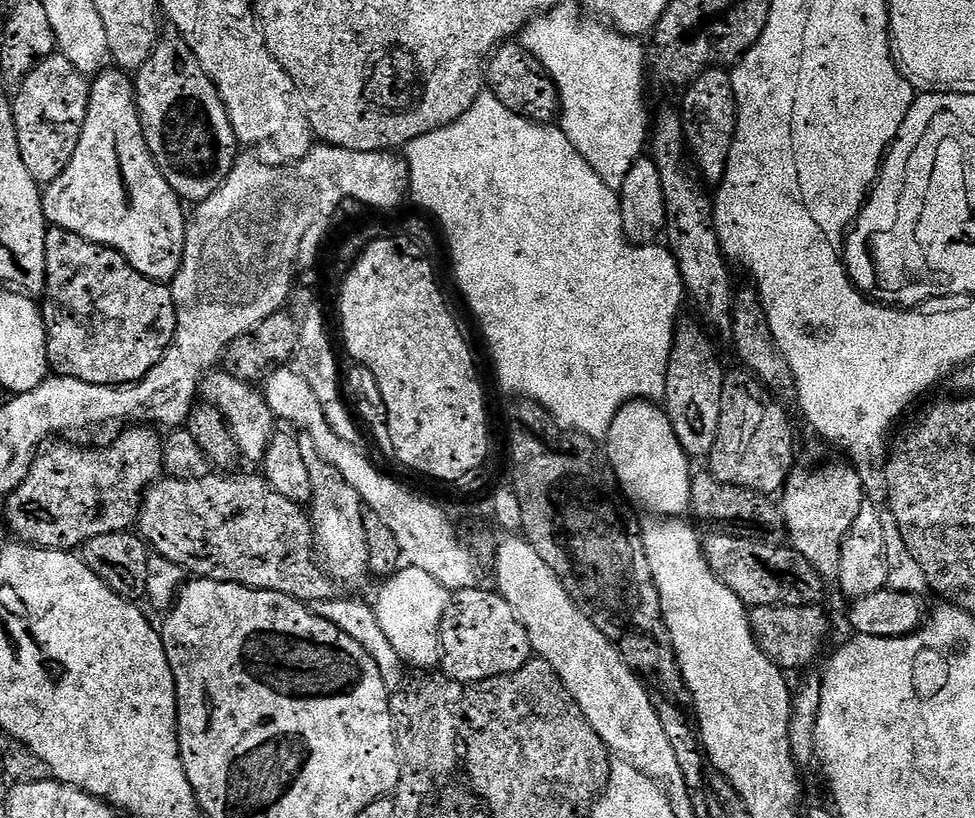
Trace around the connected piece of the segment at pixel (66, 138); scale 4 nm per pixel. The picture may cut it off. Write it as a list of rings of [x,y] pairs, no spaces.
[[[49,54],[25,77],[19,85],[20,93],[12,100],[12,122],[20,144],[20,157],[28,173],[41,186],[63,174],[78,146],[87,114],[90,84],[87,79],[78,82],[76,78],[86,77],[62,55]]]

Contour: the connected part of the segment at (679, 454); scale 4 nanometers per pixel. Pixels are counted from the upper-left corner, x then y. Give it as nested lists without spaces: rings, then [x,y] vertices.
[[[636,406],[621,411],[608,431],[606,445],[612,455],[615,475],[622,475],[623,487],[632,491],[640,504],[656,512],[688,512],[692,502],[693,469],[688,469],[690,457],[672,429],[667,415],[660,414],[657,420],[644,420]]]

